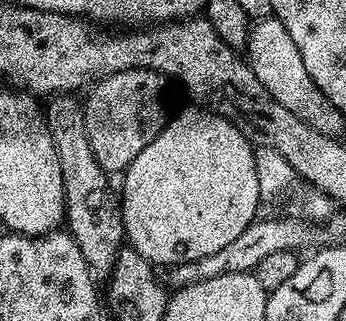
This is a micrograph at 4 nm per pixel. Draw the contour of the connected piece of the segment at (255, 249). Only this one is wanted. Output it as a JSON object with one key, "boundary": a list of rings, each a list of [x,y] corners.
{"boundary":[[[288,217],[272,218],[268,221],[256,219],[240,236],[231,239],[223,249],[212,255],[204,255],[204,259],[196,259],[188,263],[169,266],[165,270],[165,284],[171,290],[177,291],[184,287],[190,287],[192,283],[202,283],[204,279],[216,279],[216,275],[228,275],[229,273],[253,273],[256,263],[262,262],[267,255],[273,255],[276,251],[293,249],[302,251],[302,248],[313,239],[314,233],[311,224],[304,219],[290,219]]]}

